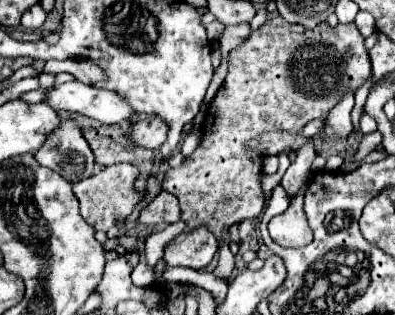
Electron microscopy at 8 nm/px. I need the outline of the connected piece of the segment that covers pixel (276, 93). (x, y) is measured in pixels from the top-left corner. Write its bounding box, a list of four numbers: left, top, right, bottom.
[162,17,372,279]

